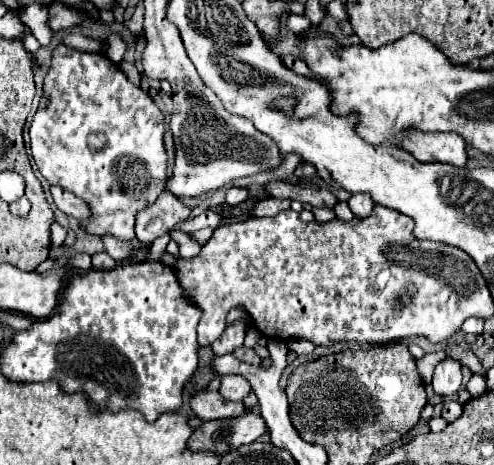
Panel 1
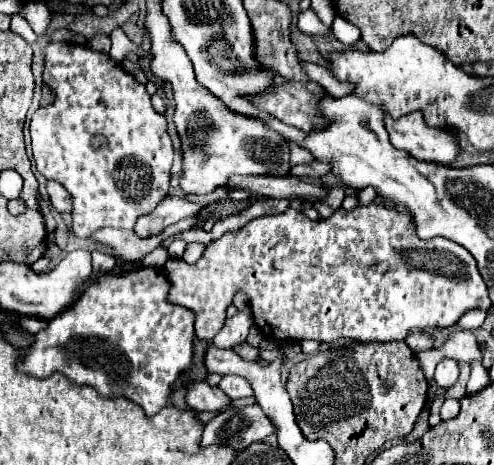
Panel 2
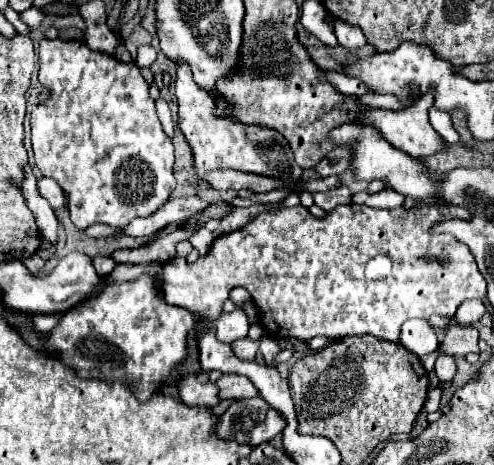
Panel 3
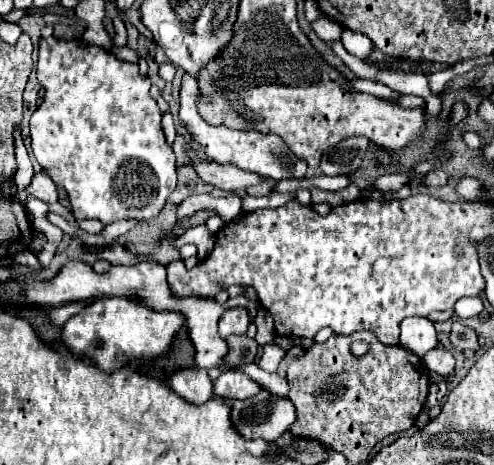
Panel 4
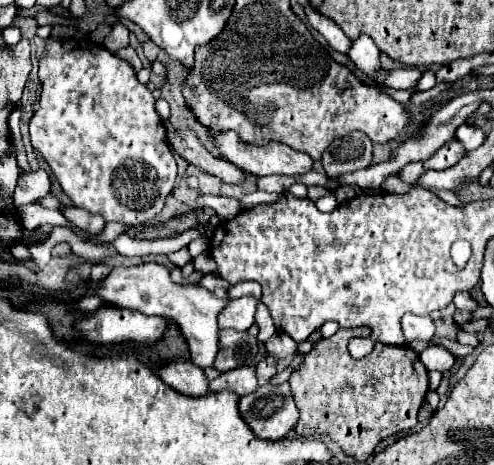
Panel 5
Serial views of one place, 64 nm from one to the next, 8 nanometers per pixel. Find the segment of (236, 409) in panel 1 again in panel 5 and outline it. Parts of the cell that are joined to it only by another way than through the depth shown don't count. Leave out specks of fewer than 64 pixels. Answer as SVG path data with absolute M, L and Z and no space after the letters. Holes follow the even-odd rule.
M172 358L166 360L158 368L158 376L172 386L174 390L186 394L186 396L204 396L208 394L208 380L204 376L204 370L196 368L192 362L184 358Z

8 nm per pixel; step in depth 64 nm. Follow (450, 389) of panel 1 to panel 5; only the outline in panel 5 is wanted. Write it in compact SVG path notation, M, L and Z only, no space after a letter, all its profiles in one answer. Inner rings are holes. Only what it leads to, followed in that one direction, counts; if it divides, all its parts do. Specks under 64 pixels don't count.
M430 346L420 354L420 362L426 370L438 370L446 374L454 366L454 356L444 346Z

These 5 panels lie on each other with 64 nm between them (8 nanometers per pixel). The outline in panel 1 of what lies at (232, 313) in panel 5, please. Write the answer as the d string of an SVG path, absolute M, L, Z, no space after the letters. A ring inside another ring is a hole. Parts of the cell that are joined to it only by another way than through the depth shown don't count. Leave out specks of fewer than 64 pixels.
M244 316L242 320L238 320L238 322L234 322L234 324L228 324L226 330L222 332L220 340L216 340L216 344L212 344L212 350L214 350L216 354L234 352L234 350L244 342L244 336L246 336L248 326L250 326L248 316Z

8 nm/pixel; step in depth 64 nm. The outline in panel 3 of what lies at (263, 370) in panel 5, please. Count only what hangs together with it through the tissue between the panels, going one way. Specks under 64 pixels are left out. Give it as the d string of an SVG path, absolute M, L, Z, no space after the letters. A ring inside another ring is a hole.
M263 336L260 339L259 350L264 357L265 364L268 366L276 366L275 357L282 351L278 340Z

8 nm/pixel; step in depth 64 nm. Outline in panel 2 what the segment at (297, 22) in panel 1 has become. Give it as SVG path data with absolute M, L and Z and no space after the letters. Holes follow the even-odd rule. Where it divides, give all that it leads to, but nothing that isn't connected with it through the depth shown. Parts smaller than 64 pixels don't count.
M312 8L298 16L298 28L310 36L330 36L330 26L324 26Z

